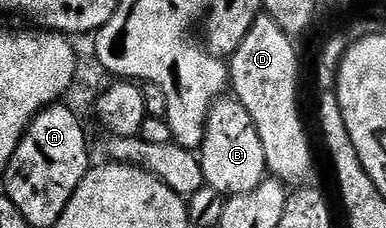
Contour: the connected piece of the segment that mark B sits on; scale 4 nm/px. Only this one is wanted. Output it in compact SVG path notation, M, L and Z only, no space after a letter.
M221 96L210 108L208 123L204 126L204 142L199 148L198 157L202 164L204 184L218 188L218 192L228 198L254 192L254 188L261 186L268 174L266 152L262 149L258 128L254 128L250 112L242 108L235 96Z

